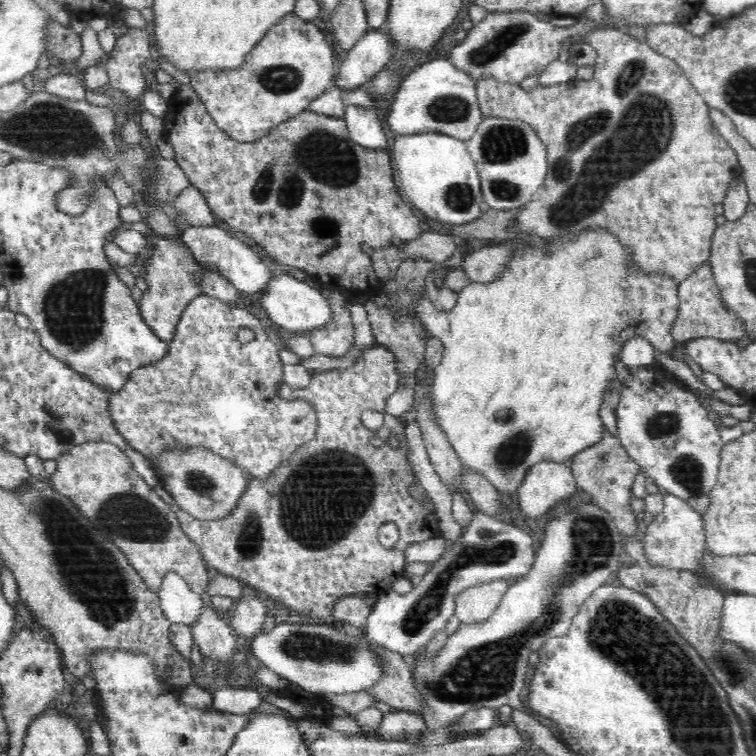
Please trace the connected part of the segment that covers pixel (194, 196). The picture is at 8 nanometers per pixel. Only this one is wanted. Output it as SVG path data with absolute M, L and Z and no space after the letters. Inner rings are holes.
M196 185L184 187L171 204L179 214L183 214L192 227L215 224L215 216L206 201L205 195Z

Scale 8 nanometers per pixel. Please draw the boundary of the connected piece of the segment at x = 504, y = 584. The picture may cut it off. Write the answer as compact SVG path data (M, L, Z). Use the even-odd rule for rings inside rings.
M488 581L456 594L455 615L461 625L487 622L508 590L508 581Z

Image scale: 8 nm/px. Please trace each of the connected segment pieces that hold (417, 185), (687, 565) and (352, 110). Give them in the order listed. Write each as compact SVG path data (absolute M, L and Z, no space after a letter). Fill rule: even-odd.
M418 133L396 136L392 146L392 167L404 202L422 211L430 220L444 225L468 225L481 217L486 208L482 197L481 179L475 161L467 150L467 142L446 134Z
M662 492L663 511L649 522L645 536L642 538L643 552L648 564L658 568L678 569L685 571L698 570L705 552L706 529L702 515L694 510L682 498Z
M345 105L343 119L353 142L366 149L386 151L386 130L374 110L358 105Z

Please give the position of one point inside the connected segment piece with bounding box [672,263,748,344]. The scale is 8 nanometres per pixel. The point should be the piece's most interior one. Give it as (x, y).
(703, 313)

